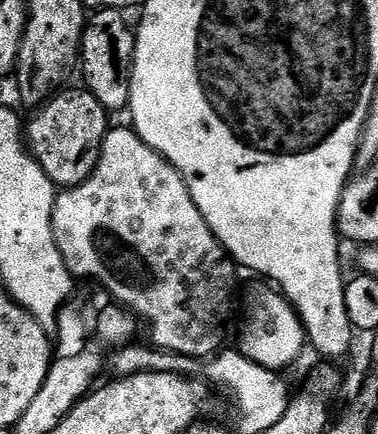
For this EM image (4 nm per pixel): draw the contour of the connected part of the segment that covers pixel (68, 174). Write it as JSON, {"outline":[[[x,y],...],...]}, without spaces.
{"outline":[[[85,89],[63,91],[47,100],[25,123],[25,146],[56,188],[81,185],[93,173],[99,148],[109,130],[109,112]]]}

